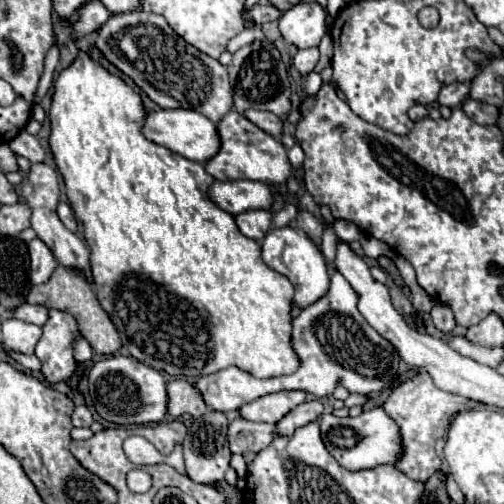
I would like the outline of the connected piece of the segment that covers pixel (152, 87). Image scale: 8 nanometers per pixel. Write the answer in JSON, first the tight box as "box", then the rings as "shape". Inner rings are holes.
{"box":[94,10,232,122],"shape":[[[138,10],[124,14],[124,18],[114,18],[114,22],[106,22],[98,30],[94,46],[104,54],[110,64],[114,64],[122,74],[130,76],[134,84],[142,92],[146,92],[146,96],[160,108],[196,110],[212,122],[218,122],[232,108],[232,94],[226,68],[218,60],[210,58],[208,54],[200,52],[198,48],[190,46],[184,38],[180,38],[160,14],[146,14],[144,10]],[[126,34],[132,36],[130,40],[136,46],[136,54],[132,56],[128,56],[120,46]],[[166,74],[172,76],[172,82],[166,80]]]}

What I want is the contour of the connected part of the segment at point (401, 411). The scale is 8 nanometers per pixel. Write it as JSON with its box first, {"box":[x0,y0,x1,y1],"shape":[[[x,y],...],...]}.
{"box":[384,372,478,482],"shape":[[[418,372],[416,376],[400,382],[396,388],[392,388],[388,400],[384,402],[384,410],[398,422],[400,434],[402,434],[402,444],[404,444],[404,454],[396,462],[396,466],[414,480],[426,482],[436,470],[440,470],[440,458],[434,450],[436,440],[442,438],[448,432],[448,422],[462,410],[472,410],[476,408],[478,402],[470,398],[456,396],[452,392],[440,390],[430,374]]]}

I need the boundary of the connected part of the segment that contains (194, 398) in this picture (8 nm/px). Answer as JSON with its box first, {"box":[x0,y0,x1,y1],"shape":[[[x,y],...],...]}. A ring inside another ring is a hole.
{"box":[166,380,210,418],"shape":[[[172,380],[166,386],[168,392],[168,414],[178,418],[182,414],[190,414],[192,418],[200,418],[210,412],[204,404],[198,390],[186,380]]]}

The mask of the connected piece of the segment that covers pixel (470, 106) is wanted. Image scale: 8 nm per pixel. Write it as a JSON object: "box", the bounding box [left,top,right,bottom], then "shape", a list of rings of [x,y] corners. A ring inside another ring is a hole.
{"box":[462,100,500,124],"shape":[[[466,100],[462,110],[478,124],[496,124],[498,114],[500,114],[500,110],[496,106],[480,102],[480,100]]]}

